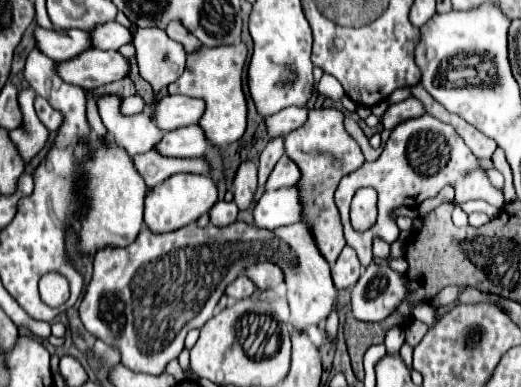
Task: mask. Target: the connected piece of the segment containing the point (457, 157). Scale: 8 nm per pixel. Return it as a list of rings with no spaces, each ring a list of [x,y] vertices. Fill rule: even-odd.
[[[423,114],[413,120],[405,120],[403,124],[397,124],[391,130],[387,144],[375,162],[365,162],[357,172],[343,176],[343,180],[339,182],[339,188],[335,192],[335,204],[341,212],[345,240],[357,252],[363,268],[367,268],[367,264],[371,264],[371,260],[373,260],[371,244],[375,238],[381,238],[387,244],[393,244],[399,238],[399,228],[397,228],[395,220],[391,218],[391,210],[397,206],[417,208],[423,200],[435,196],[443,186],[455,188],[457,202],[485,200],[497,208],[501,208],[505,204],[503,192],[491,186],[479,160],[473,156],[473,152],[467,148],[467,144],[459,136],[455,136],[455,130],[451,126],[447,126],[441,120],[435,120],[429,114]],[[363,186],[371,186],[377,190],[379,216],[377,216],[377,222],[373,228],[369,228],[365,232],[355,232],[349,222],[349,204],[351,204],[353,194]]]

